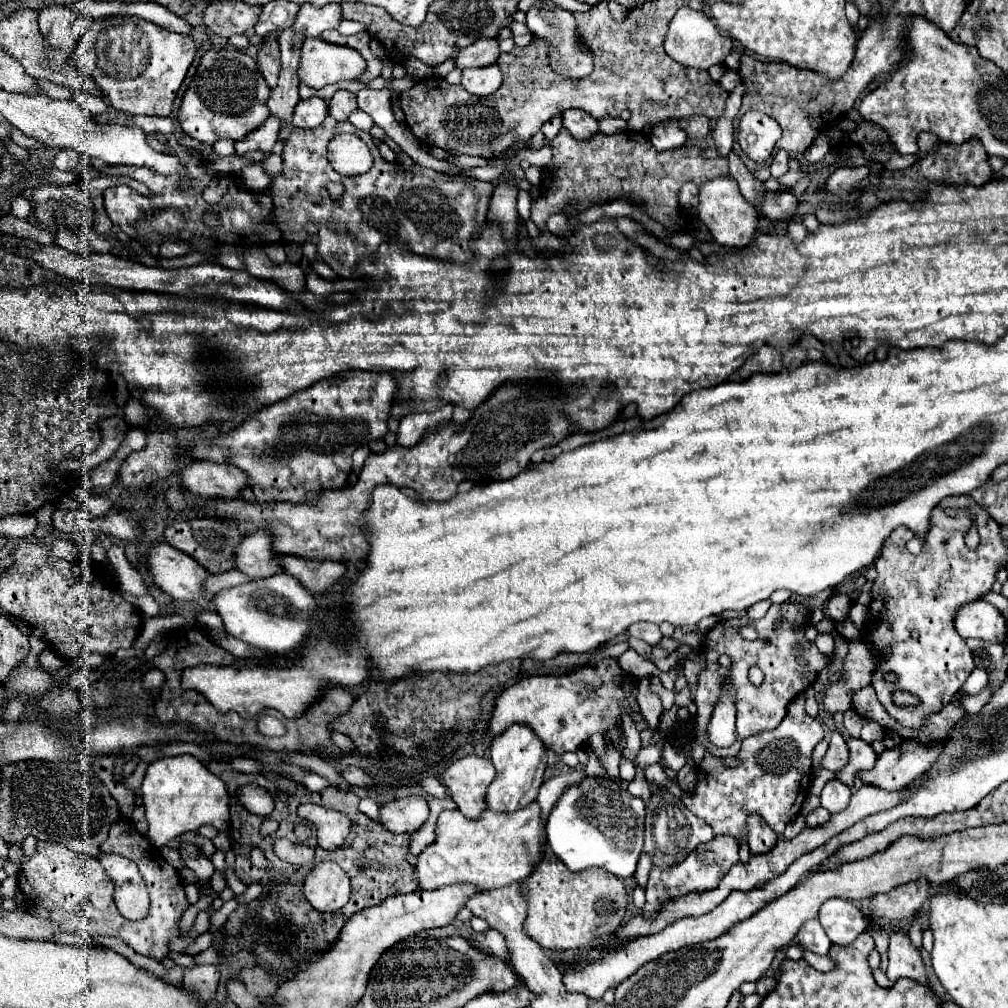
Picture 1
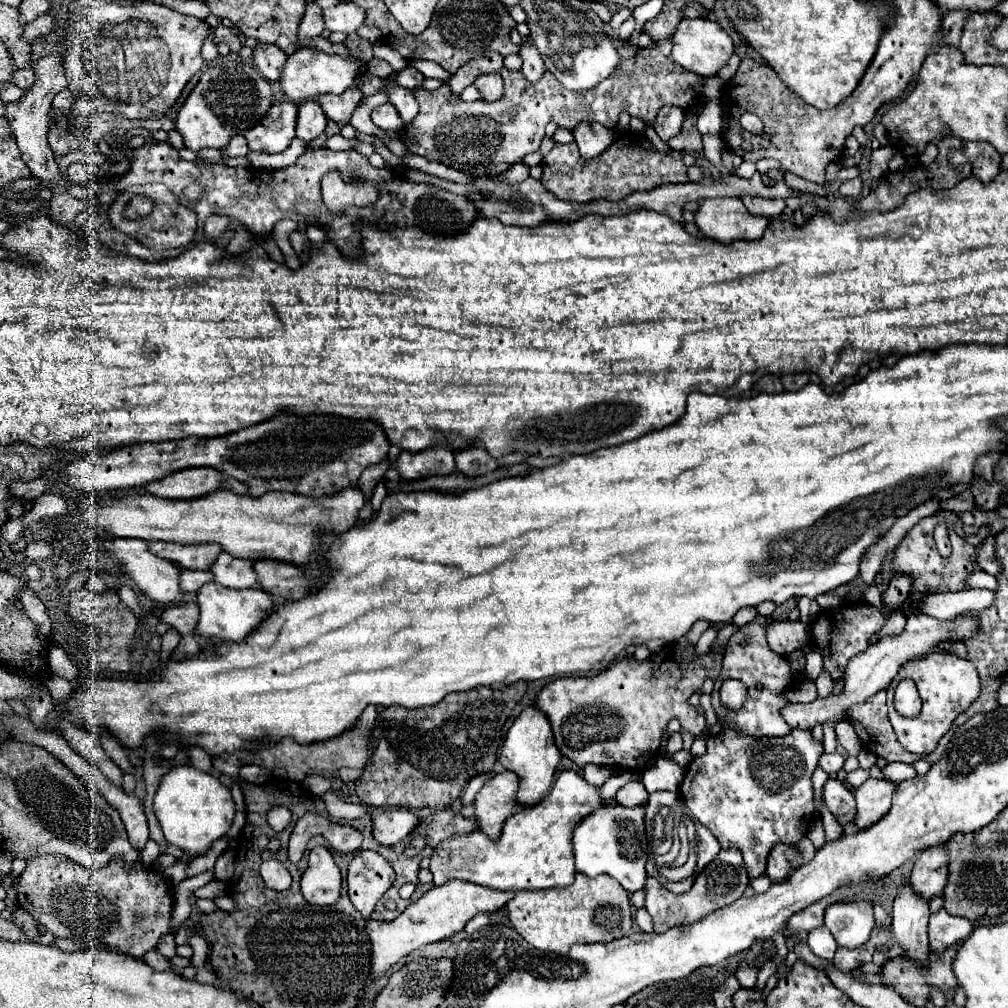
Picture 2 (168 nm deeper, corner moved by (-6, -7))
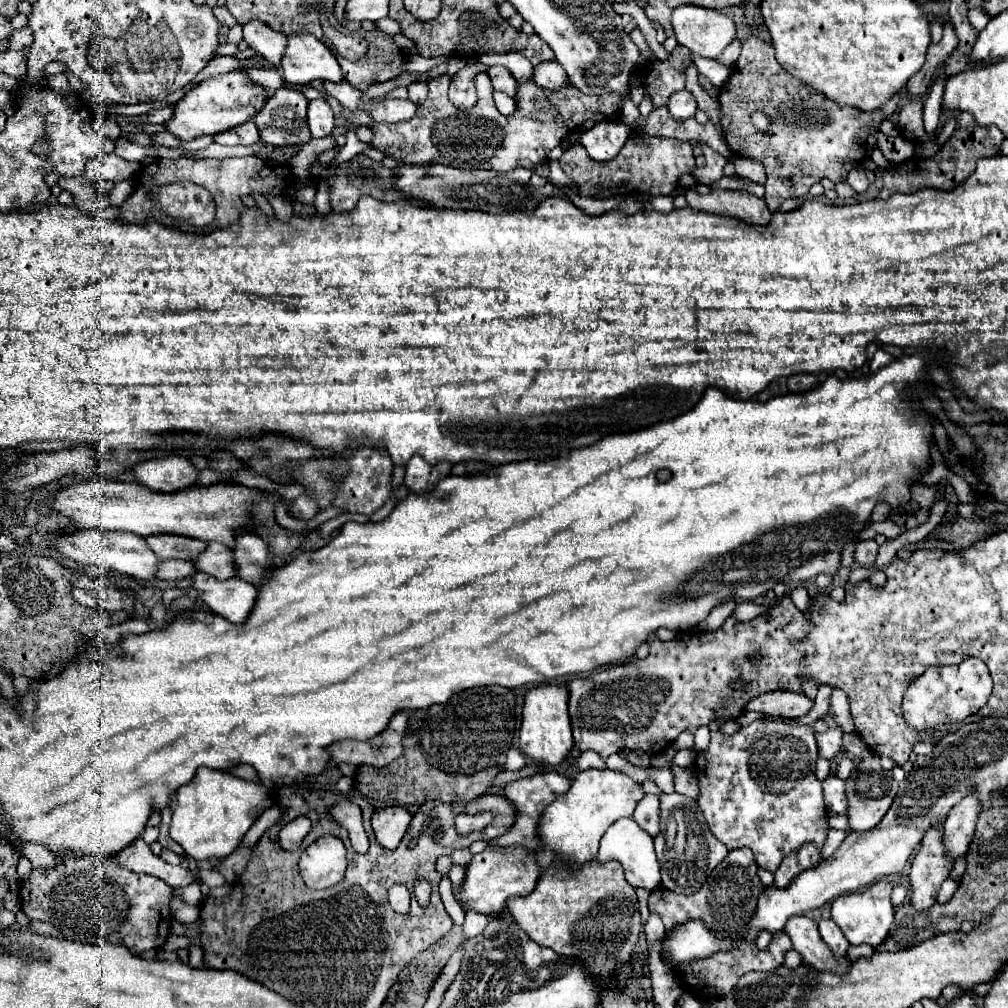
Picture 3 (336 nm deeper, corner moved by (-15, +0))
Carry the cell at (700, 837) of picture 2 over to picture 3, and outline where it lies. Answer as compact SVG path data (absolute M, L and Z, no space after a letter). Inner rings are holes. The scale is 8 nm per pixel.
M680 793L660 797L660 833L654 837L654 845L662 871L662 887L684 895L696 893L700 889L700 883L706 879L706 873L710 873L728 855L726 845L712 837L712 831L708 829L698 803ZM680 873L688 875L690 879L686 887L676 881Z

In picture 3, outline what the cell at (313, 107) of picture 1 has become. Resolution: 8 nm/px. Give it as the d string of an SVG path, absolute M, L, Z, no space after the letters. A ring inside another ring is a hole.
M322 97L312 99L308 105L308 127L312 137L326 137L334 129L332 109Z

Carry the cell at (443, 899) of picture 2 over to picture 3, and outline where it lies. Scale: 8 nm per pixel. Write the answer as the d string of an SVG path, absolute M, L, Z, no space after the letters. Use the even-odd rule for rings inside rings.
M490 847L474 855L472 863L466 867L464 881L456 891L456 899L464 911L476 911L482 915L498 915L506 907L506 901L516 895L530 895L540 877L534 853L522 847Z

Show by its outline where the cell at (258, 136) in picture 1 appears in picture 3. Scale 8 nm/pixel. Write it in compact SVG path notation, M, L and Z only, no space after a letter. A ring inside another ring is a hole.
M278 89L252 119L266 145L290 147L310 141L306 125L308 99L298 89Z

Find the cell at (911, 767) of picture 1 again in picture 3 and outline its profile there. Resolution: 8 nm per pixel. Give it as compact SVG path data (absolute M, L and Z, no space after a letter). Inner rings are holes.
M868 753L866 757L856 759L856 769L852 771L850 779L846 779L846 793L848 793L848 819L850 829L854 831L868 831L880 823L886 811L892 805L892 799L898 791L898 783L892 777L892 771L884 771L880 765L880 757L876 753Z

